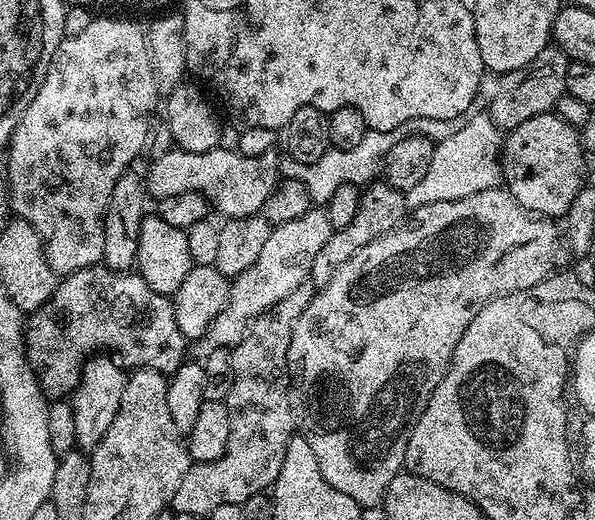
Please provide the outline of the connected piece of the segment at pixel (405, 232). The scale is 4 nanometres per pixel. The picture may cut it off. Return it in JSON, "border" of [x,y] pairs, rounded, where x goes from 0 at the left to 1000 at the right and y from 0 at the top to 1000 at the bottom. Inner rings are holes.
{"border":[[[852,363],[812,365],[776,385],[750,385],[697,398],[664,442],[615,469],[615,477],[608,477],[595,494],[582,500],[580,512],[568,515],[561,531],[555,531],[550,546],[536,552],[529,560],[531,567],[526,563],[519,571],[518,588],[508,600],[508,608],[497,612],[484,671],[484,717],[491,721],[492,744],[501,746],[501,823],[504,831],[519,827],[521,840],[516,844],[521,862],[529,865],[533,875],[550,875],[551,863],[558,860],[558,825],[568,815],[592,812],[595,804],[602,804],[612,792],[629,750],[719,750],[726,758],[760,696],[763,669],[770,669],[770,654],[776,654],[783,631],[790,631],[790,615],[797,615],[797,608],[803,608],[803,600],[810,600],[810,592],[817,592],[817,585],[824,585],[832,573],[869,565],[874,558],[889,558],[892,550],[901,550],[923,533],[929,517],[928,487],[934,481],[934,442],[928,435],[933,433],[926,425],[886,404],[862,373],[854,371]],[[531,719],[545,719],[545,735],[551,735],[551,742],[565,742],[565,735],[585,735],[585,750],[565,750],[565,758],[551,758],[551,765],[571,765],[571,773],[585,765],[585,773],[592,773],[592,796],[585,796],[585,804],[578,804],[571,788],[531,788]]]}

